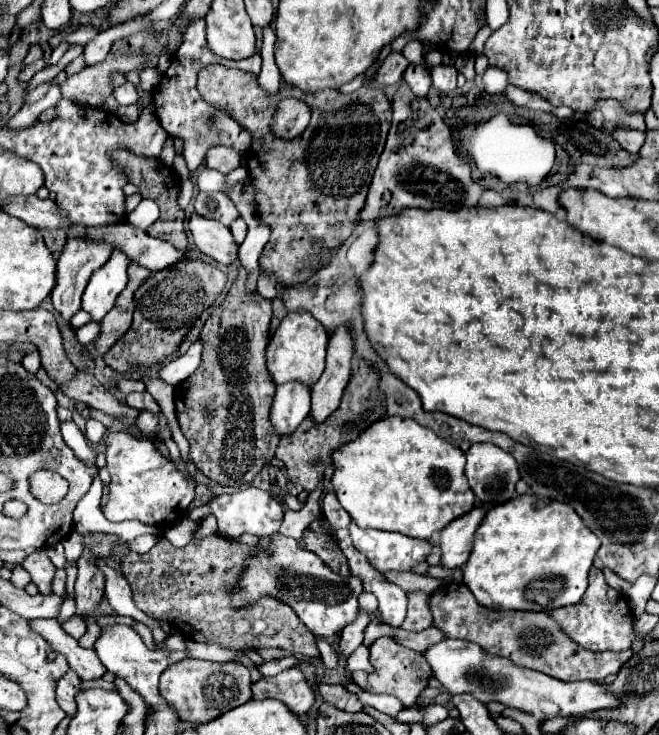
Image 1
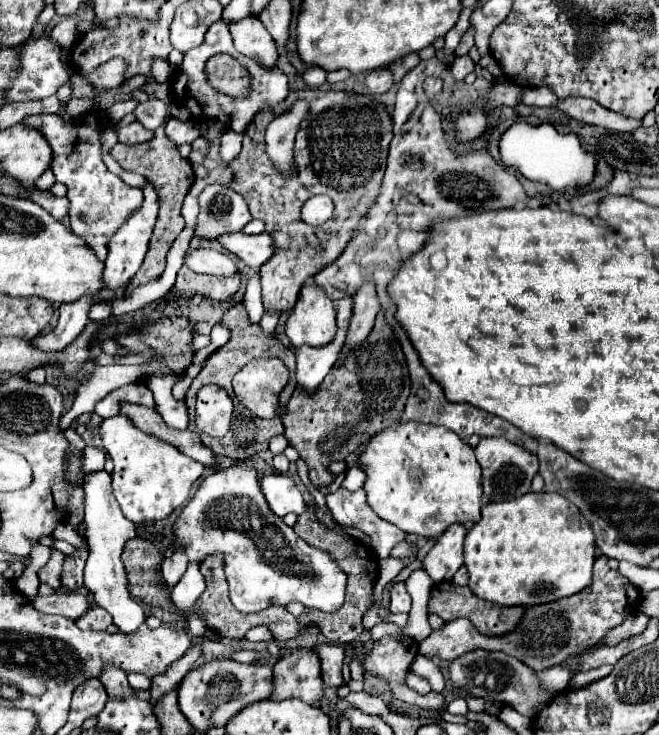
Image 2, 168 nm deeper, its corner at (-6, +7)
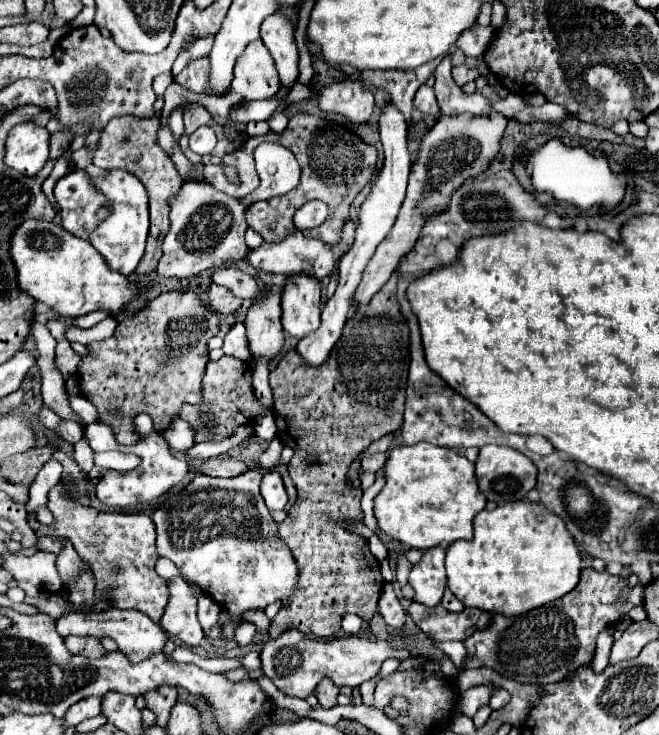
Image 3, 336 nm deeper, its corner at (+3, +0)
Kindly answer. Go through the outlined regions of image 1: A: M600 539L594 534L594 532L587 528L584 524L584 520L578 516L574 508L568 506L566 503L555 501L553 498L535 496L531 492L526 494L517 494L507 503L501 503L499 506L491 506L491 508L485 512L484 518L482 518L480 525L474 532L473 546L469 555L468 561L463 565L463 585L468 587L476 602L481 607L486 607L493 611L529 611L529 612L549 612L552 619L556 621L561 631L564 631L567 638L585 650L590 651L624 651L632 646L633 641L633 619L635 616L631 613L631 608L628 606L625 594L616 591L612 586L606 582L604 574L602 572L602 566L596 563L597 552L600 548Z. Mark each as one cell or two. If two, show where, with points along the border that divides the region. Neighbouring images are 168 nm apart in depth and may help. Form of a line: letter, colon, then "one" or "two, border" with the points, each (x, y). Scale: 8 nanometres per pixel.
A: two, border (595, 563), (588, 569), (588, 583), (582, 598), (574, 604), (560, 606), (548, 611)

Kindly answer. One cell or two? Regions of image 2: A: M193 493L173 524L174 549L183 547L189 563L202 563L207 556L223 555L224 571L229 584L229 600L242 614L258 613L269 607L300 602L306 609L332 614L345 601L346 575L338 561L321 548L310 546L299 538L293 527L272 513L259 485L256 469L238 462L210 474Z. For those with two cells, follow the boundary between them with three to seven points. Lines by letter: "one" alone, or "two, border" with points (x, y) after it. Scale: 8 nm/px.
A: one

